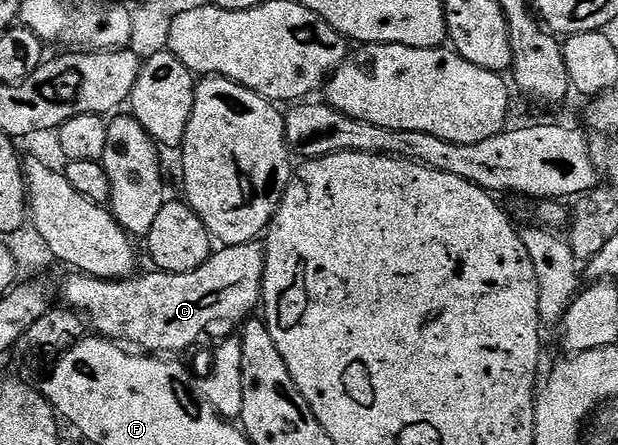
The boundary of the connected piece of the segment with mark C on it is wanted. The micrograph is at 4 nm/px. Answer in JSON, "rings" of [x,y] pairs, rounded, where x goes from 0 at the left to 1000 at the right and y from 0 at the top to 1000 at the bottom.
{"rings":[[[421,542],[346,560],[338,580],[322,602],[294,616],[246,611],[214,625],[147,625],[129,611],[113,613],[105,634],[105,679],[110,694],[125,699],[141,717],[165,760],[194,764],[215,782],[246,791],[254,800],[286,800],[291,787],[312,778],[325,760],[337,733],[358,724],[362,715],[383,715],[388,706],[403,710],[424,685],[422,649],[429,618],[429,557]]]}

